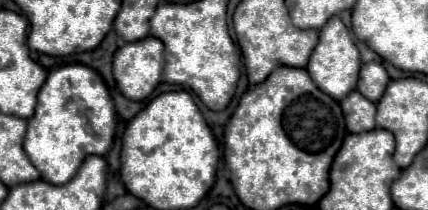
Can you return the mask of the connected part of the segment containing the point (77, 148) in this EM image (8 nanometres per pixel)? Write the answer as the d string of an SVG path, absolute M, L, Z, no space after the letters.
M68 64L52 69L38 93L36 115L28 121L26 155L42 173L44 181L64 185L76 175L84 157L106 155L110 151L116 129L114 115L114 105L104 81L92 68L83 64Z

